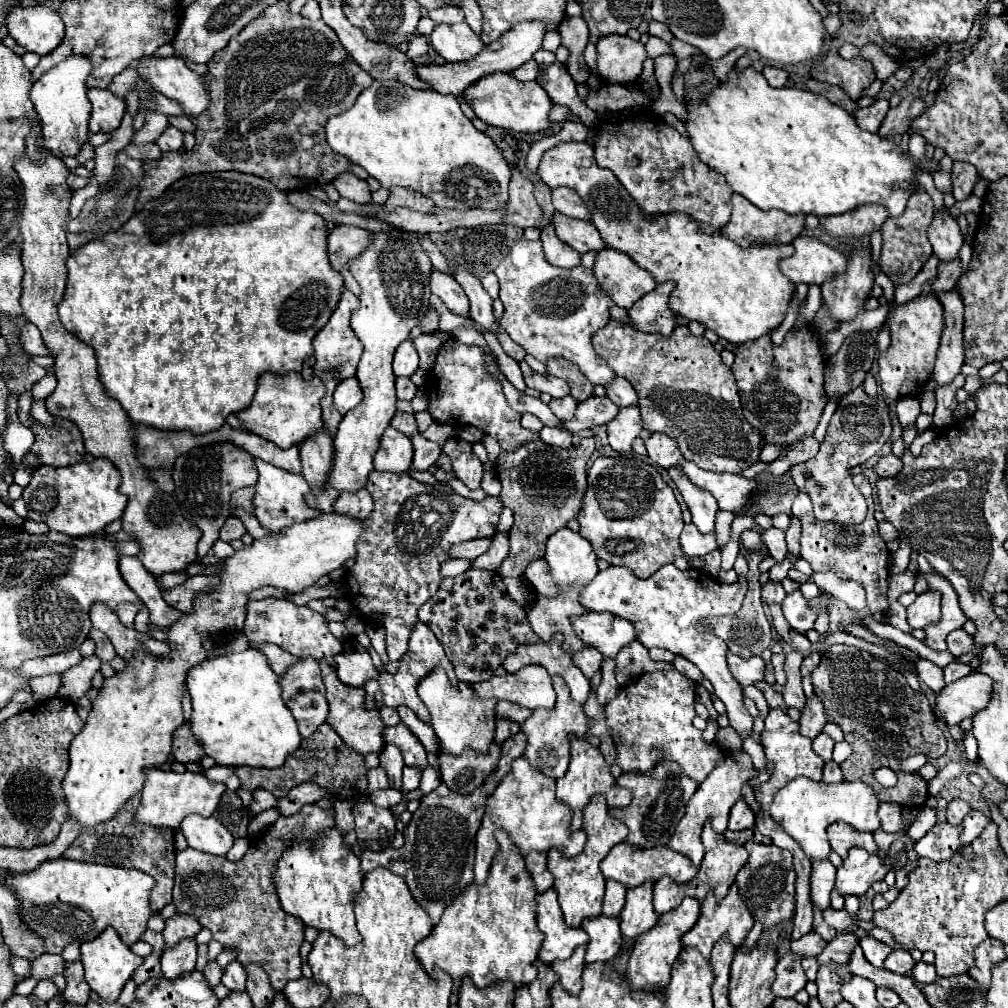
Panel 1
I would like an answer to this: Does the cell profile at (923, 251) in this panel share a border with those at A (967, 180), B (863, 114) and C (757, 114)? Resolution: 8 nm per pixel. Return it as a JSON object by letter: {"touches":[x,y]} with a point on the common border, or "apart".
{"A":"apart","B":"apart","C":{"touches":[905,206]}}

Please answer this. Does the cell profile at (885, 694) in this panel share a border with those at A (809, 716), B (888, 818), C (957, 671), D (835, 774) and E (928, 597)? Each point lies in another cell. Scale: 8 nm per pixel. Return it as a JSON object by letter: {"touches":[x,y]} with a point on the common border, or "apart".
{"A":{"touches":[823,705]},"B":{"touches":[893,801]},"C":"apart","D":{"touches":[841,771]},"E":"apart"}

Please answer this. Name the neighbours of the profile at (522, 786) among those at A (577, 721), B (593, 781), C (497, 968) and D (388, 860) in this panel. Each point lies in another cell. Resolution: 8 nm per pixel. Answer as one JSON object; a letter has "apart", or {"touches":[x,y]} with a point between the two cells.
{"A":{"touches":[538,768]},"B":{"touches":[567,805]},"C":{"touches":[497,850]},"D":{"touches":[494,789]}}

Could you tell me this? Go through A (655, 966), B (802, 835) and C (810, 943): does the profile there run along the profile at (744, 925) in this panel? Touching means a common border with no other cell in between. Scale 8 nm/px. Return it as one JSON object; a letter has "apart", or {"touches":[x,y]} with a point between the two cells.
{"A":{"touches":[693,925]},"B":"apart","C":"apart"}

